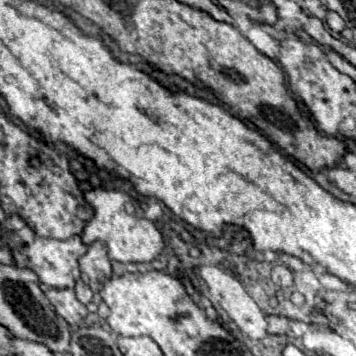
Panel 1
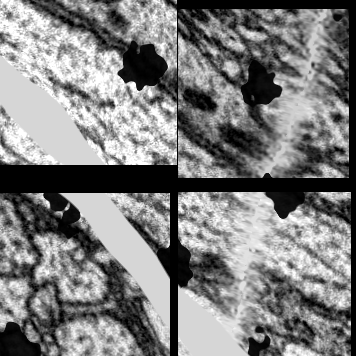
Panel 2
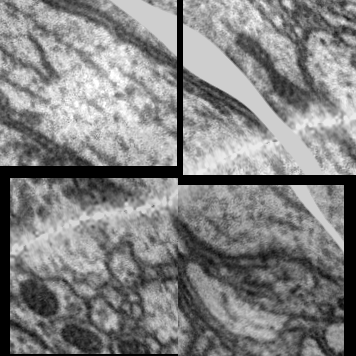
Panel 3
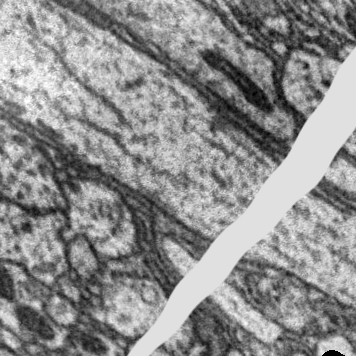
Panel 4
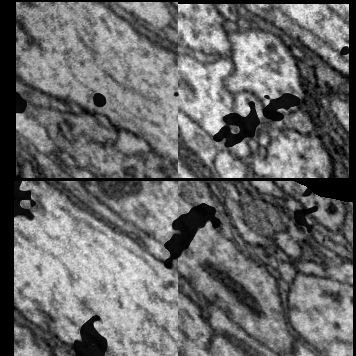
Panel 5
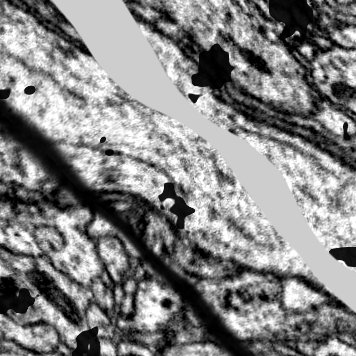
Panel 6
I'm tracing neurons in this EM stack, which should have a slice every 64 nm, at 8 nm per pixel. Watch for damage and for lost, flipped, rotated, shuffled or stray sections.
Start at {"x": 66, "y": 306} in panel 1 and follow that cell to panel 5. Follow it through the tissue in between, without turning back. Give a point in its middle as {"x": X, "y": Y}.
{"x": 232, "y": 170}

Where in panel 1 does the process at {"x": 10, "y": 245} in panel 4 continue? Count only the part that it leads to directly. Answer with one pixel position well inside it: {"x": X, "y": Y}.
{"x": 56, "y": 262}

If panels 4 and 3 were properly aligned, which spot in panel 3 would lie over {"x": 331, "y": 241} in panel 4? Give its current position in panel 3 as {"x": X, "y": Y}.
{"x": 335, "y": 218}

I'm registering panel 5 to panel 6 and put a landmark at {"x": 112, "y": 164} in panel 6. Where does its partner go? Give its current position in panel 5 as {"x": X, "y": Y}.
{"x": 126, "y": 353}

